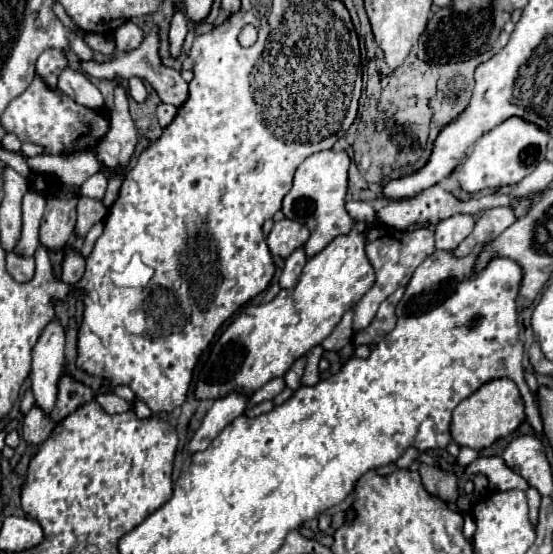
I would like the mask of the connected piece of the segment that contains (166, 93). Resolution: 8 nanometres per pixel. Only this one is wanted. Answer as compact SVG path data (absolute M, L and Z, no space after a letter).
M152 29L152 33L142 41L142 45L130 53L122 53L120 57L112 57L110 61L104 61L104 63L98 63L98 61L80 61L80 69L96 79L130 79L130 77L140 77L140 79L146 79L150 81L150 85L158 91L162 103L170 103L174 107L180 107L186 97L188 97L188 83L180 77L178 71L174 69L168 69L160 63L158 59L158 29Z

